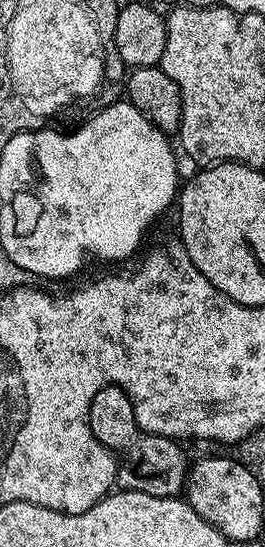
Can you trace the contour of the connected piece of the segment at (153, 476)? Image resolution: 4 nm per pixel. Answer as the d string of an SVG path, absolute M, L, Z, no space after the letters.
M109 387L101 388L92 398L88 406L88 426L92 434L100 443L109 445L110 436L118 440L122 447L116 484L123 492L139 492L140 494L152 494L156 498L178 498L183 495L186 486L186 473L188 471L188 459L182 453L183 445L177 440L169 440L167 436L153 436L151 432L135 431L135 436L130 436L131 421L122 412L118 412L110 420L110 392Z

